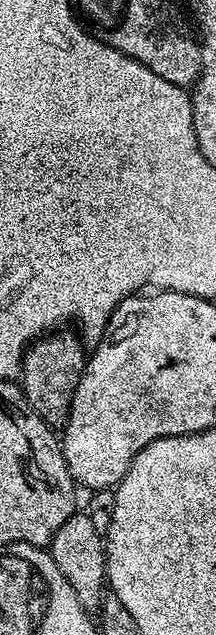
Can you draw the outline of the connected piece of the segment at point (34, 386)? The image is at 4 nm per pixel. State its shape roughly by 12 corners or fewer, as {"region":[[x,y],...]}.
{"region":[[72,329],[28,344],[18,383],[48,426],[78,389],[85,344]]}

